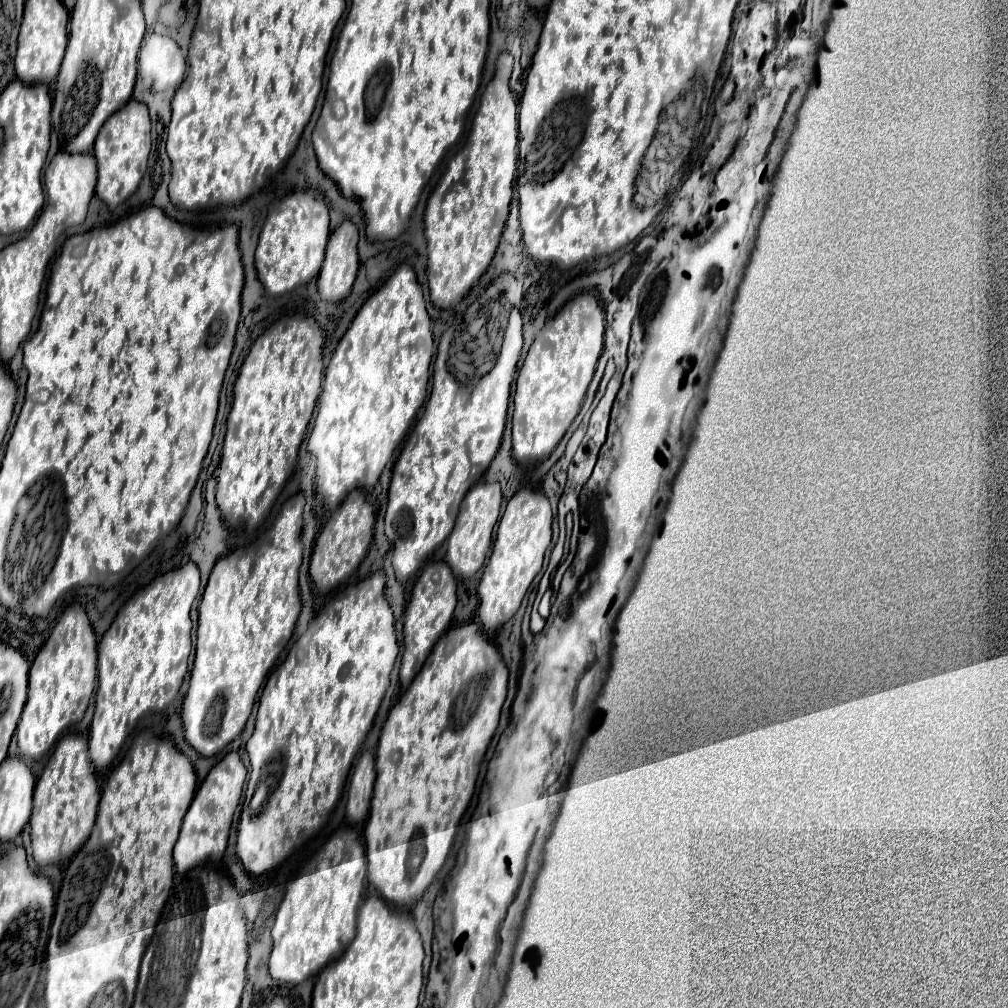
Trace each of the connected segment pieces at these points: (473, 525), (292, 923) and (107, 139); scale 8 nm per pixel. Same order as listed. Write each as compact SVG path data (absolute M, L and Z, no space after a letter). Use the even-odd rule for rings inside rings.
M488 481L476 483L462 499L460 513L458 513L456 525L448 537L448 551L446 551L446 563L452 567L456 577L462 577L462 579L474 577L474 573L484 565L486 553L492 543L492 529L500 515L500 503L502 503L500 485L488 483Z
M358 857L288 883L272 927L274 949L270 955L270 975L274 979L298 985L344 953L356 935L356 911L362 899L364 877L366 859Z
M128 101L122 109L108 117L94 141L94 157L98 161L98 183L96 195L110 207L116 209L126 197L130 197L146 171L146 161L150 155L150 117L148 107L140 101Z

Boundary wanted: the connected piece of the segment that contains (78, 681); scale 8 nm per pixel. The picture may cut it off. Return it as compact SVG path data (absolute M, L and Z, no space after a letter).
M70 605L62 617L58 619L56 627L52 629L50 637L46 639L46 643L40 647L32 667L30 667L30 679L28 679L28 701L24 705L22 717L18 721L16 727L16 737L18 737L18 749L24 757L32 757L32 759L40 759L58 739L58 735L62 733L64 727L68 727L72 723L72 715L78 709L80 701L84 695L90 695L96 683L96 635L92 631L90 619L84 611L82 605Z

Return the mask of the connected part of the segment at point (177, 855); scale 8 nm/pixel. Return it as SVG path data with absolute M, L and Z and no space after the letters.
M228 753L218 765L210 769L200 789L196 791L196 797L184 817L178 843L174 847L174 863L178 873L186 873L202 859L224 855L224 849L228 843L228 829L232 823L234 809L238 807L238 801L242 795L244 779L246 779L246 767L242 765L238 753Z

